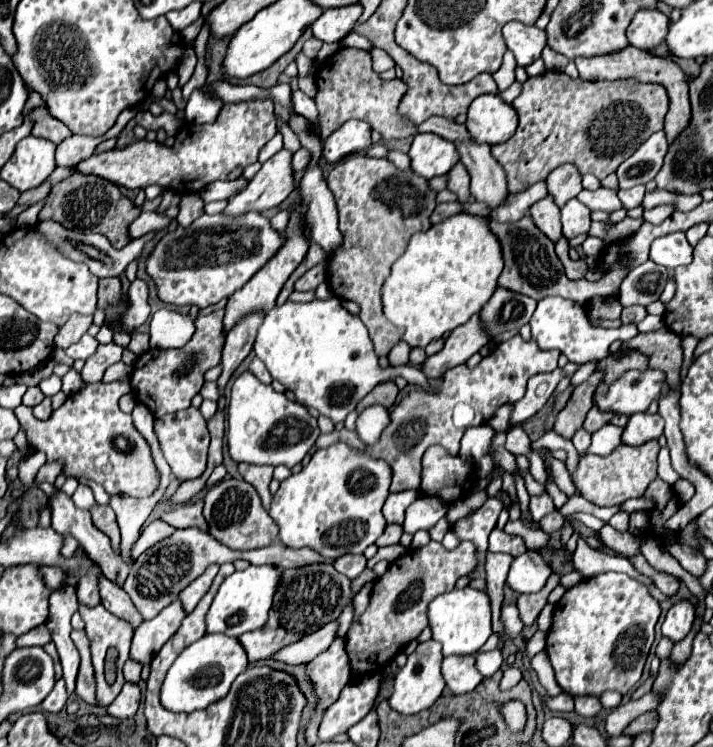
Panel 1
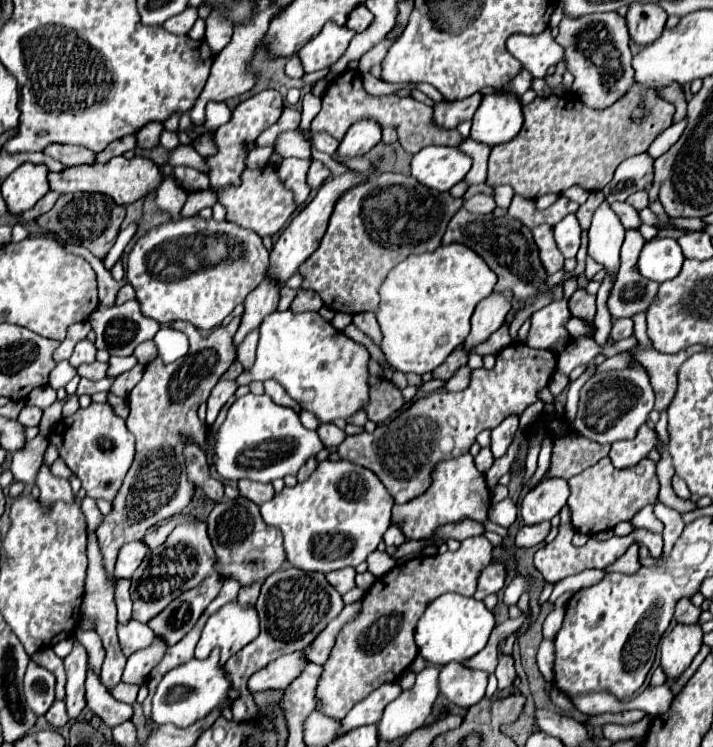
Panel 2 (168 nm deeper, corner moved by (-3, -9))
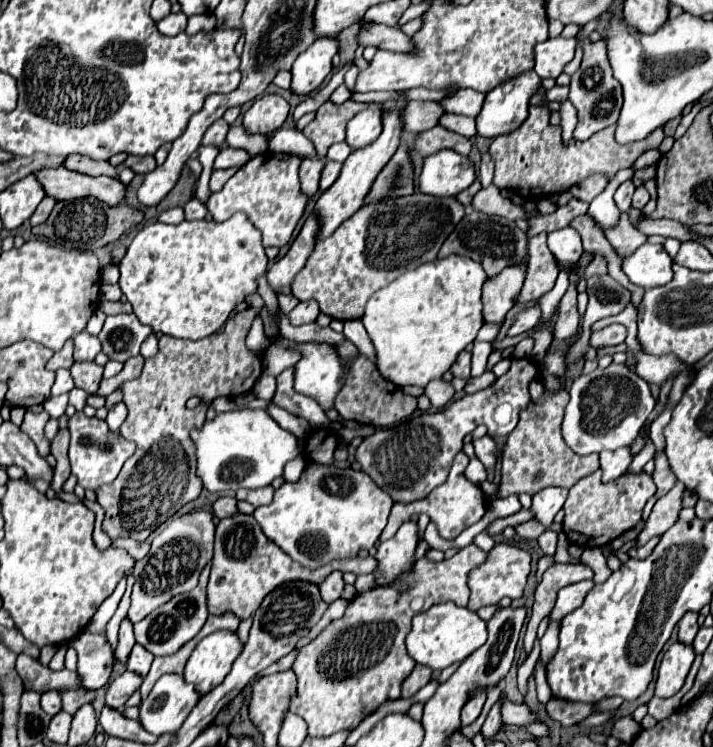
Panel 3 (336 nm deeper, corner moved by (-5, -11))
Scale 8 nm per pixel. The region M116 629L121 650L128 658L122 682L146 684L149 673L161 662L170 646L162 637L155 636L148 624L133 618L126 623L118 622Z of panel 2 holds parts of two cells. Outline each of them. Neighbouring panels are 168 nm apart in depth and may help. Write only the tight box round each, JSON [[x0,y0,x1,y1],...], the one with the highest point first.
[[116,618,156,658],[122,636,169,686]]

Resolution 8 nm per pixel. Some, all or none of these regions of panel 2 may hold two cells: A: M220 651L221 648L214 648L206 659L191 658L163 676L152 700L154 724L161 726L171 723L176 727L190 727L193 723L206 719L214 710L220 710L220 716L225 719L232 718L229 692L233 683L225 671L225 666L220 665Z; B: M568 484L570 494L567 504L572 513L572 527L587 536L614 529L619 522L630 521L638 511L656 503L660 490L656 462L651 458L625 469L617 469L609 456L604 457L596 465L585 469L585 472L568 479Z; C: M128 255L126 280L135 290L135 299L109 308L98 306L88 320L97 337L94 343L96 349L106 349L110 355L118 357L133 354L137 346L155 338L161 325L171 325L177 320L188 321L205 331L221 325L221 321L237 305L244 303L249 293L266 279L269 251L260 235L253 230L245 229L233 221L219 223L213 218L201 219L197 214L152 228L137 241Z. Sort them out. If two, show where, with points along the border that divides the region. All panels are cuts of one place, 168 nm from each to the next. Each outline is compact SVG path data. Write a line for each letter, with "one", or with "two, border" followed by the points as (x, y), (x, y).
A: one
B: one
C: two, border (136, 297), (141, 310), (160, 325)

